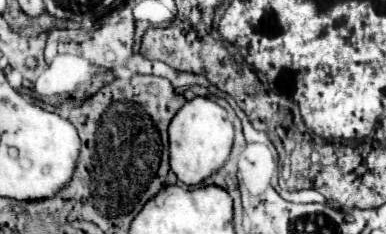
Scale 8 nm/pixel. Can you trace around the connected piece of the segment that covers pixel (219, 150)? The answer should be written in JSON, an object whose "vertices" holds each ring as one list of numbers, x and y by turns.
{"vertices":[[204,97,188,101,172,119,168,133,170,133,170,167,176,173,176,177,186,185,200,185,206,177,210,177,226,163,232,151,234,127,228,119,228,113,218,103]]}

